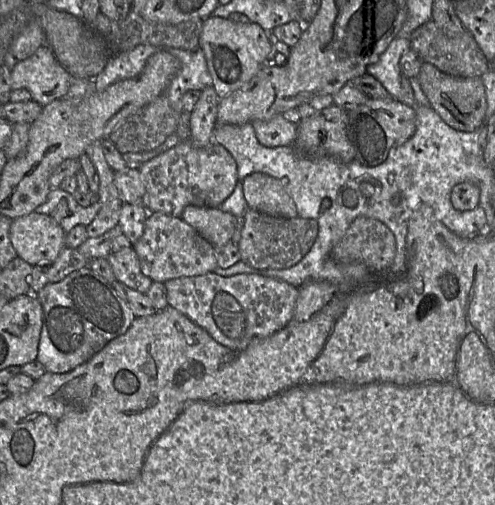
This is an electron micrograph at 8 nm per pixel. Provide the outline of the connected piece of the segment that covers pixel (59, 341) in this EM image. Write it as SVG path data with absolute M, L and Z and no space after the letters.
M89 265L34 294L43 309L37 360L46 372L66 373L90 360L108 342L123 335L136 318L127 302Z

